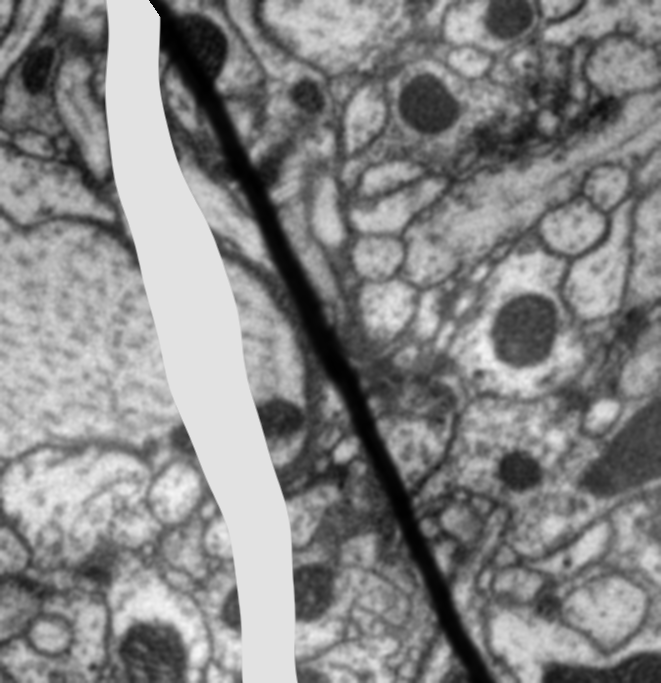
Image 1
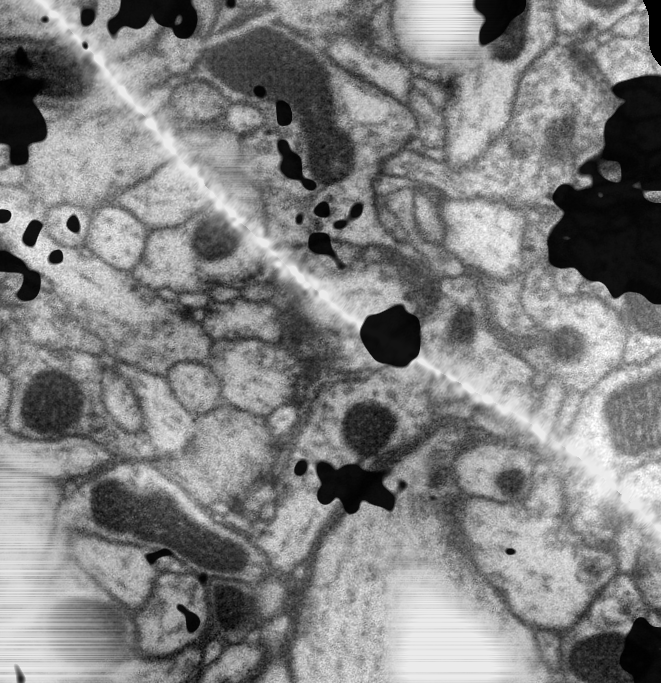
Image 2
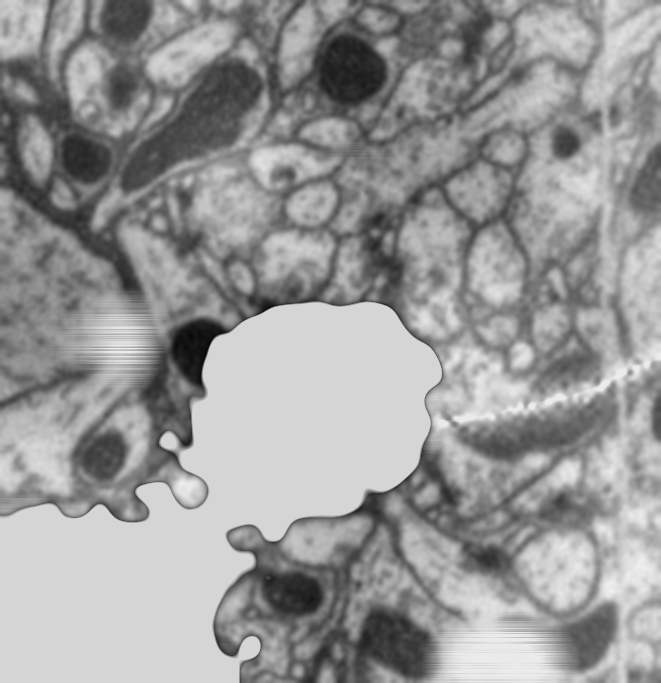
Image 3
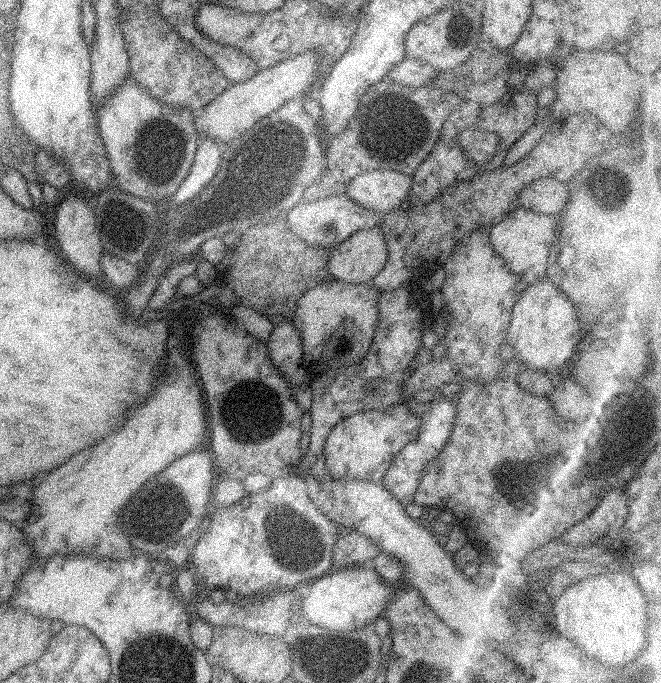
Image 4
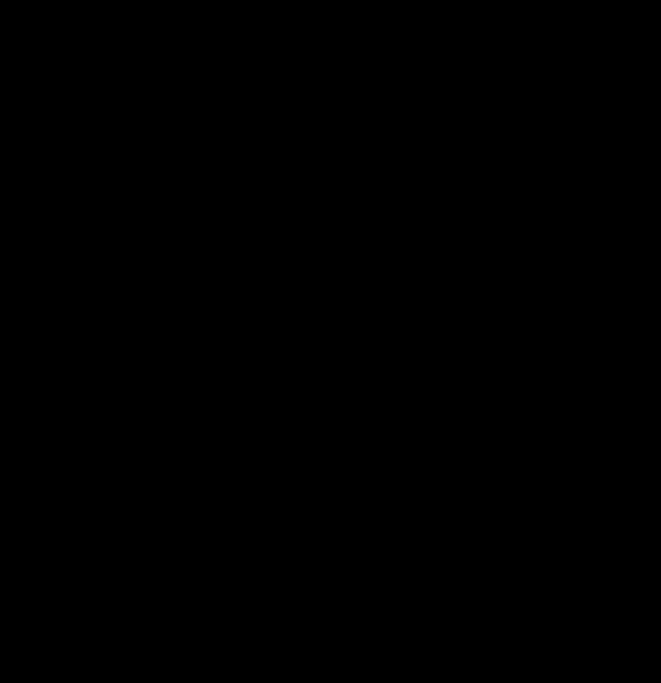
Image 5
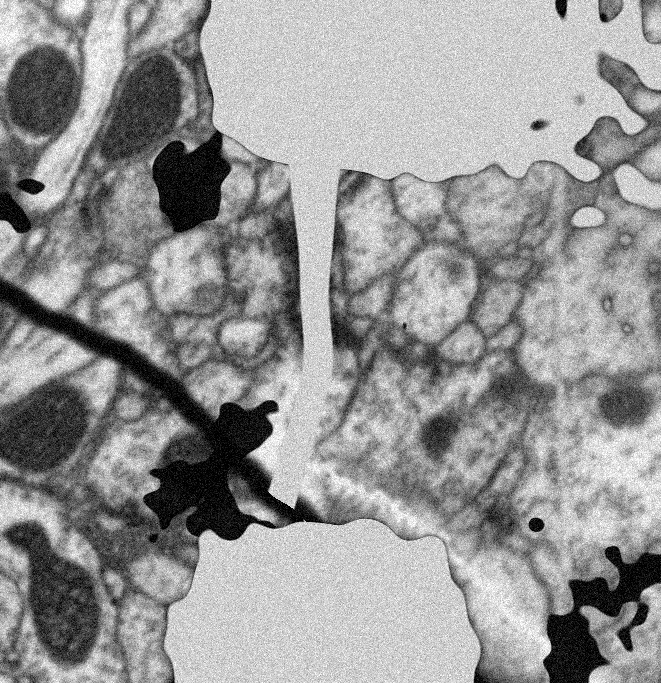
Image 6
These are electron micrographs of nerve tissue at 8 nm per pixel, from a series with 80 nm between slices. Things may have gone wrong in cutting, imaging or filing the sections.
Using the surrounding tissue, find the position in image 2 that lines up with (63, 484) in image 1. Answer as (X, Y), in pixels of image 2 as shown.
(538, 578)

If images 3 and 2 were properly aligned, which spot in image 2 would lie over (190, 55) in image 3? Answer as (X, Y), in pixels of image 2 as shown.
(100, 554)

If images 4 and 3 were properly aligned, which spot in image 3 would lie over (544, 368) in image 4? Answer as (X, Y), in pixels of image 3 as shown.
(494, 319)

